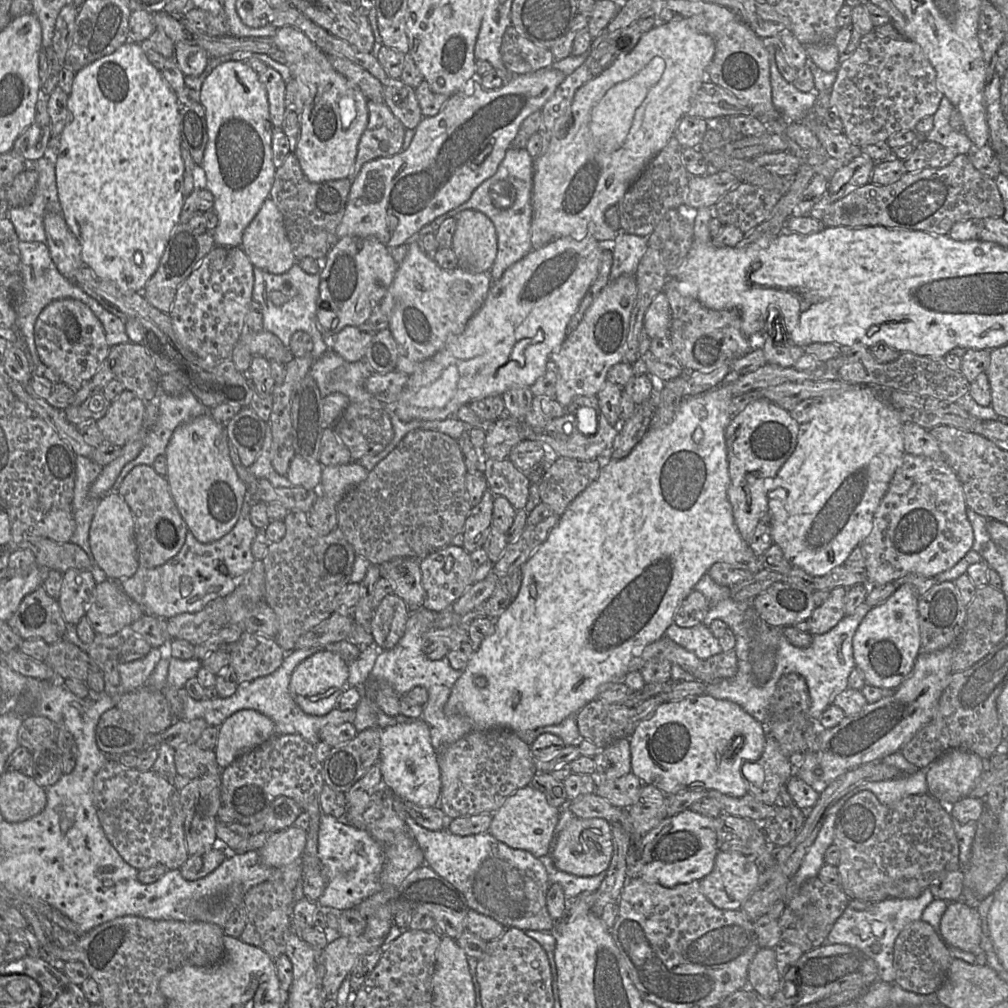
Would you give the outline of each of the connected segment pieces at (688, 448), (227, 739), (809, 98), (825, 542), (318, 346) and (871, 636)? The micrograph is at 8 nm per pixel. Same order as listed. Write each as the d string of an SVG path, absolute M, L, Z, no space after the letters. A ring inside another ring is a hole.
M726 380L708 391L684 397L670 424L659 429L648 429L642 440L626 457L618 460L609 458L603 462L598 477L569 504L547 539L521 566L522 583L519 592L509 607L495 620L494 633L484 638L475 648L462 675L452 688L444 708L446 716L462 715L471 721L474 730L479 731L508 729L521 732L559 724L597 698L602 684L624 681L633 657L640 654L647 645L665 636L667 628L674 622L682 601L713 564L726 562L758 565L758 556L753 552L750 544L743 540L735 525L732 505L727 496L730 476L725 430L735 416L729 412L732 398L731 385ZM478 677L487 679L484 687L476 684L475 680Z
M240 710L219 727L215 749L217 764L225 769L242 754L260 746L276 735L274 722L264 714L253 710Z
M767 45L770 59L770 83L772 103L780 115L788 122L801 122L813 109L816 93L801 92L792 83L787 82L779 72L775 46Z
M854 385L853 388L836 397L821 398L819 400L817 411L813 417L804 425L800 425L800 432L794 451L777 474L773 478L767 478L767 484L764 483L773 543L781 548L784 557L793 568L800 568L812 576L824 576L835 567L843 565L852 550L856 546L860 546L861 542L869 535L872 529L874 513L886 494L893 475L900 466L905 454L902 425L903 421L899 413L883 400L880 396L880 390L873 386Z
M296 262L292 268L283 274L269 273L261 268L254 267L253 300L260 303L263 310L264 330L269 331L280 338L283 344L289 348L292 335L296 331L307 332L313 341L312 355L314 360L320 358L328 350L325 339L318 329L317 301L320 294L320 274L308 274ZM280 291L288 297L288 301L276 306L271 300L271 294Z
M905 583L883 603L872 607L857 627L852 639L853 656L866 684L896 689L912 671L921 652L918 598L914 587Z

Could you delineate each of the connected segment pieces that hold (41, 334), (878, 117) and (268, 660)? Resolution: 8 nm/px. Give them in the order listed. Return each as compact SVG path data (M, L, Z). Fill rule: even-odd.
M72 298L55 300L40 312L34 327L34 339L42 363L51 368L61 382L75 391L85 381L91 380L100 365L107 359L110 348L106 342L104 327L100 320L86 304Z
M872 31L862 36L856 50L848 59L842 61L839 65L837 69L837 78L831 89L830 110L836 113L836 115L841 119L844 126L843 133L848 138L848 140L853 145L862 148L866 145L886 142L890 136L899 131L915 130L916 124L921 119L933 116L936 113L943 97L943 93L937 87L936 71L919 44L908 39L892 39L891 37L884 37Z
M249 632L241 633L229 654L230 666L239 683L273 673L281 666L286 655L273 638Z

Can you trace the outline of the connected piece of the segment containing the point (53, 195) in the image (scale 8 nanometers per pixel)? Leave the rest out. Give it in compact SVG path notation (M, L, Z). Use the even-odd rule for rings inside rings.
M44 156L35 162L28 162L27 166L35 168L38 172L34 194L26 205L10 207L8 218L14 226L19 241L46 243L44 217L48 212L61 213L55 161L52 157Z

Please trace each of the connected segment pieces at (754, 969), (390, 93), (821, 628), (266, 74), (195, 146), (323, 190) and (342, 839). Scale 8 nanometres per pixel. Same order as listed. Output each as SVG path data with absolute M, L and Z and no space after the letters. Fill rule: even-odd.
M760 948L748 968L748 988L764 998L773 998L779 989L780 978L774 949Z
M388 78L384 87L384 103L406 129L415 129L423 118L415 89L400 78Z
M838 587L829 592L826 600L817 606L801 626L811 635L820 635L832 629L844 616L847 588Z
M267 66L266 70L259 74L259 80L267 90L273 128L282 128L285 114L286 83L281 74L270 66Z
M200 102L180 106L179 124L182 147L187 149L197 165L201 165L208 142L205 109Z
M290 153L282 166L277 168L270 197L283 215L286 233L297 261L304 258L324 260L336 244L337 228L346 210L351 185L350 178L322 183L309 181L294 153Z
M327 814L321 816L318 832L318 854L323 866L326 888L319 897L319 907L345 910L381 890L380 875L384 863L384 851L367 831Z

